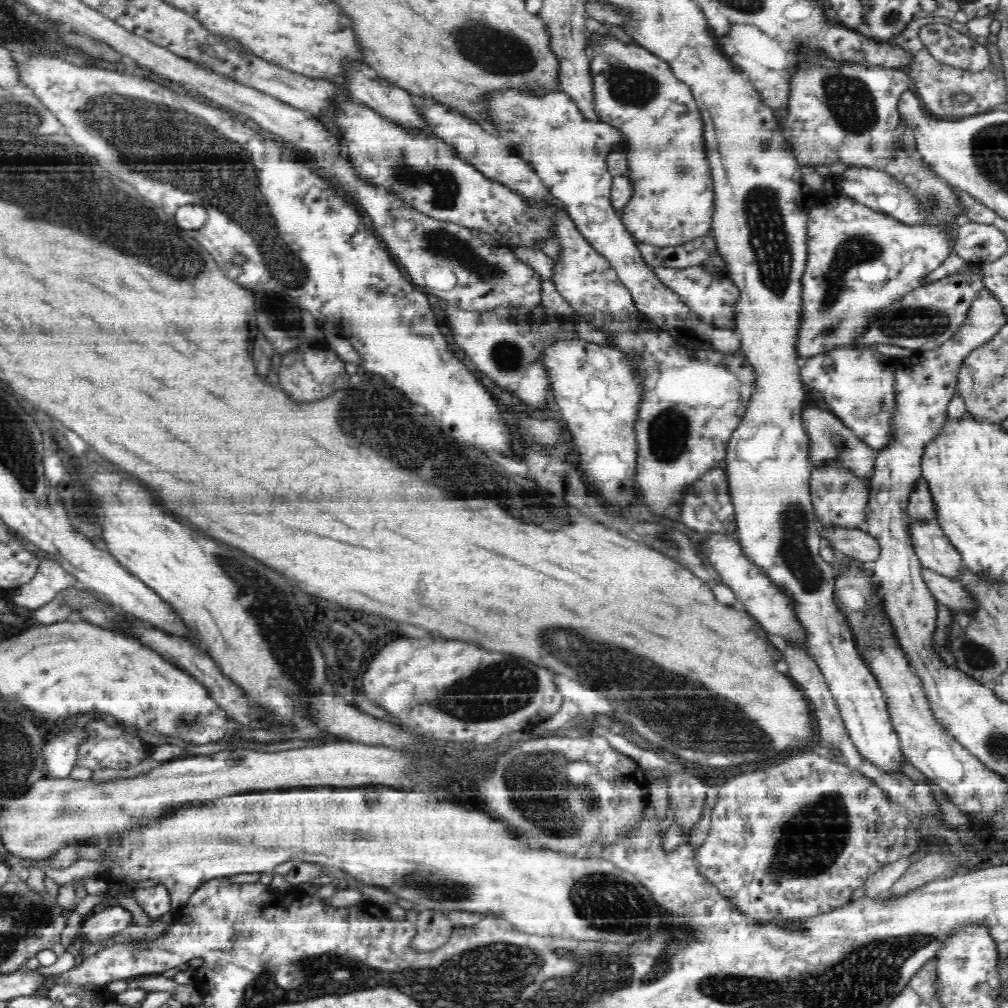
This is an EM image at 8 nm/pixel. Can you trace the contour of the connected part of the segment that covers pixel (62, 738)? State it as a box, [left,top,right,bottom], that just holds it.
[43,728,86,778]

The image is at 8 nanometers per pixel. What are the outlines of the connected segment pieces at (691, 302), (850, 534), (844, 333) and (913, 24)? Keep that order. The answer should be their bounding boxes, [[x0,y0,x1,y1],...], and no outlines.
[[653,266,738,329],[823,527,880,563],[796,191,952,360],[875,18,1007,119]]

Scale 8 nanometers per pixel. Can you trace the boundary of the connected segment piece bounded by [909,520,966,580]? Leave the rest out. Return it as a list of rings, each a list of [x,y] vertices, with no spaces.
[[[910,520],[909,532],[912,533],[914,552],[921,566],[940,575],[956,579],[966,566],[958,552],[936,522]]]

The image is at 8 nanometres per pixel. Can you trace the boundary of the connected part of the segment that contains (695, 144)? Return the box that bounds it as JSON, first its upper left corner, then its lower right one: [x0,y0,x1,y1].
[587,34,715,246]

